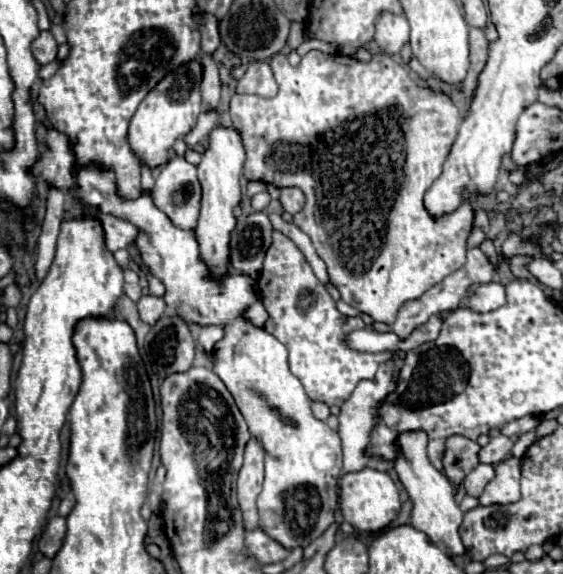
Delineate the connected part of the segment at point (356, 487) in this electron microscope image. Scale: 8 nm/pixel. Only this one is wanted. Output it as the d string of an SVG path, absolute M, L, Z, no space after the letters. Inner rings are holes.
M363 468L359 472L347 472L339 478L339 510L343 518L361 532L367 530L381 530L385 528L391 520L397 518L401 510L401 498L395 482L389 478L389 474L373 470L373 468Z

